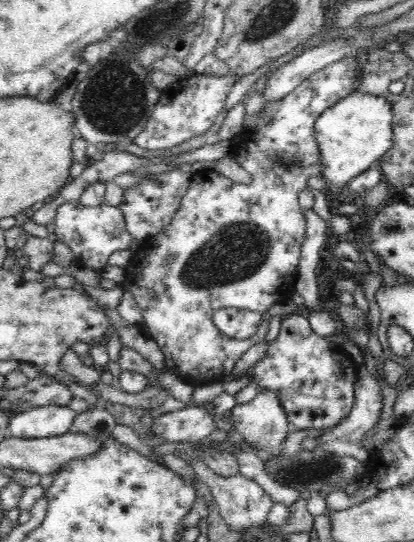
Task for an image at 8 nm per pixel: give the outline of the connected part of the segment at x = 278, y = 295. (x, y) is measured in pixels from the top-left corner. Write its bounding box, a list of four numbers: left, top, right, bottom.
[117,56,360,387]

